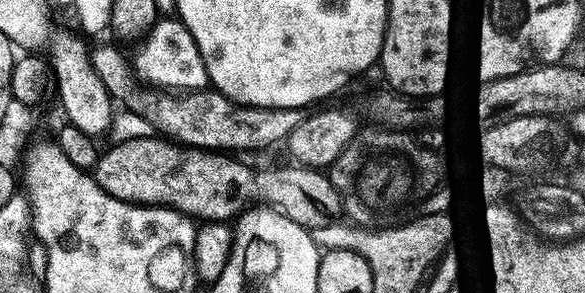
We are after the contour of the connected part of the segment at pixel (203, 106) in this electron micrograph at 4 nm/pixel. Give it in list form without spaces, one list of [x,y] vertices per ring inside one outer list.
[[[101,46],[98,49],[95,48],[90,56],[95,72],[99,75],[111,100],[126,111],[135,113],[148,121],[158,135],[184,147],[224,152],[265,148],[283,142],[291,130],[299,122],[305,121],[309,115],[308,109],[299,107],[234,106],[232,101],[216,90],[189,90],[178,94],[156,92],[148,85],[139,84],[141,82],[134,67],[126,63],[127,60],[119,49],[113,46]]]

